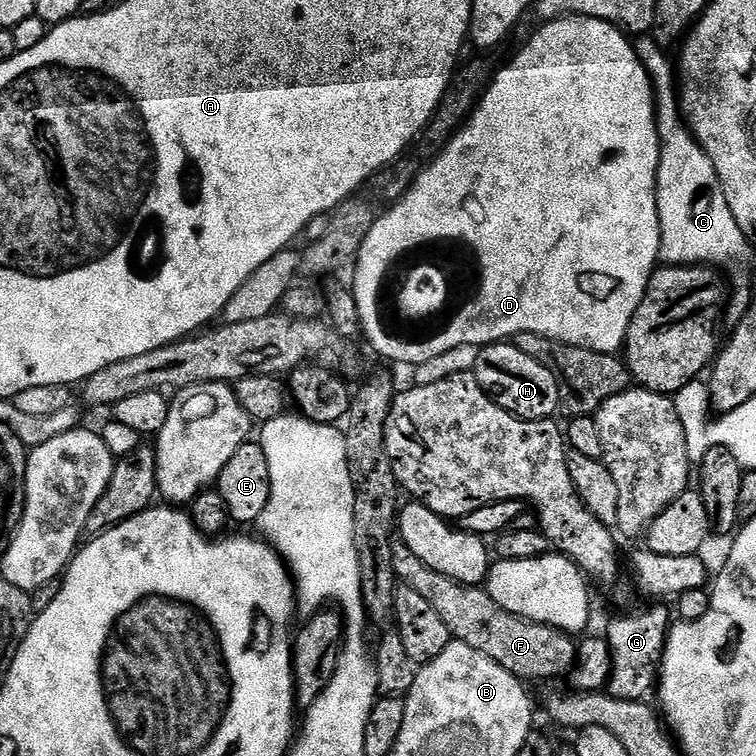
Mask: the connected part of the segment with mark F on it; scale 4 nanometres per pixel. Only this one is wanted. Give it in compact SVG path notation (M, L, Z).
M399 538L393 539L392 553L397 581L410 586L410 590L418 590L418 594L434 606L442 622L446 622L446 630L450 630L453 640L474 646L474 650L486 654L486 658L492 658L522 682L556 680L559 676L567 677L575 668L578 644L569 633L549 624L535 624L533 620L510 614L502 610L502 606L498 606L498 602L494 602L492 595L483 587L463 584L446 578L446 574L430 570L418 562L414 554L410 554Z

